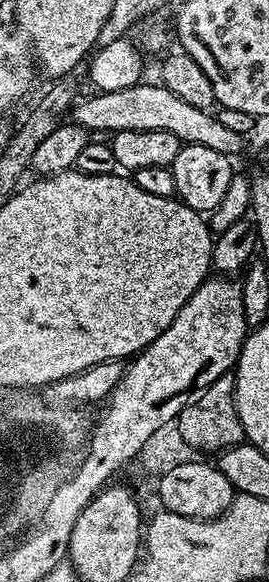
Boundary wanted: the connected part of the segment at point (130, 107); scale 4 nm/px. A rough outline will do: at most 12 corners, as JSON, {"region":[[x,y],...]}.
{"region":[[158,82],[91,93],[89,133],[157,129],[228,157],[244,136]]}

